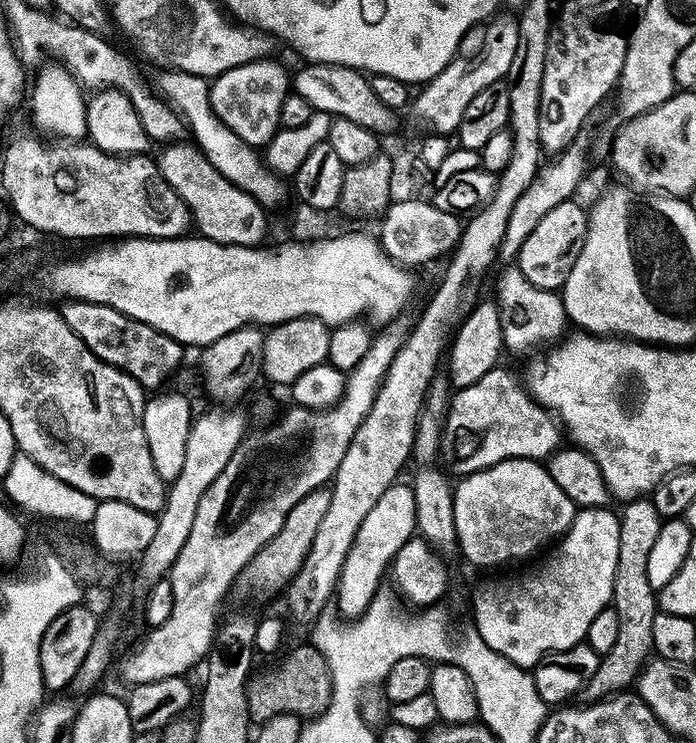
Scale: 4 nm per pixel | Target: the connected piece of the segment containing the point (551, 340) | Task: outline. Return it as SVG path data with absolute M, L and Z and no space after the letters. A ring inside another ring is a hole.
M504 266L497 274L494 303L500 312L503 347L507 351L532 352L535 348L555 345L565 335L564 327L570 324L563 295L534 286L534 282L528 281L526 274L515 266Z

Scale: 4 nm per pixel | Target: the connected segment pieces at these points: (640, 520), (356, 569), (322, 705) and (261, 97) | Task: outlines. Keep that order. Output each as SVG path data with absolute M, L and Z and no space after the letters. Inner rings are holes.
M637 498L627 501L619 509L620 525L618 526L618 562L614 570L614 590L611 607L618 614L618 642L609 652L603 653L594 678L586 685L589 697L603 698L627 689L635 681L646 657L652 647L652 627L658 611L656 603L657 589L650 586L646 575L646 561L650 559L650 549L662 530L664 520L658 514L658 506L650 498Z
M402 482L392 484L385 494L378 498L370 513L362 520L354 542L347 551L343 560L342 570L337 580L334 591L334 604L337 604L339 612L348 620L356 619L368 608L369 602L379 591L379 582L382 574L387 571L391 561L398 550L415 533L415 498L409 485Z
M300 644L280 665L273 676L264 676L260 681L249 683L248 715L253 721L263 722L275 715L292 715L299 718L321 716L326 710L332 693L332 679L326 660L315 644Z
M272 58L255 60L246 66L226 70L226 74L211 81L208 90L209 104L217 118L251 146L266 145L281 127L280 108L290 92L290 76L274 61Z

